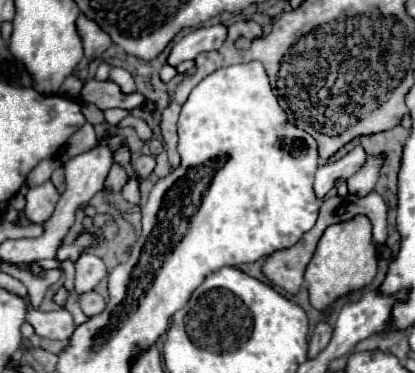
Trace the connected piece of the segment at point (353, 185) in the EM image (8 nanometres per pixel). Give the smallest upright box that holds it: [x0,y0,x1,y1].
[348,153,386,197]

